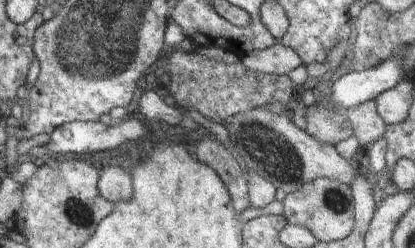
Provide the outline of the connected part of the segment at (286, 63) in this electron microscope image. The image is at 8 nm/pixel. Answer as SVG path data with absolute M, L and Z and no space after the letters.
M280 40L268 49L254 50L241 57L243 64L252 71L270 75L287 75L303 65L300 56L291 47L284 47Z

